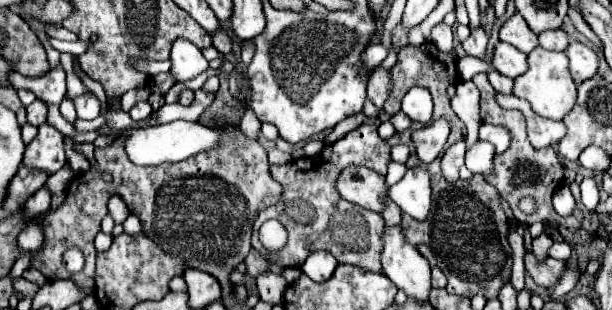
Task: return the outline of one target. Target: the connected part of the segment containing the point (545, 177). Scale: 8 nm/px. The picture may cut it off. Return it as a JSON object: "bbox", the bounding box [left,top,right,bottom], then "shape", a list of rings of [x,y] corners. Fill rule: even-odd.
{"bbox":[473,74,583,230],"shape":[[[485,74],[473,76],[475,86],[481,90],[481,120],[485,124],[495,124],[495,126],[505,126],[511,132],[511,148],[507,152],[503,152],[503,156],[495,156],[493,160],[493,172],[487,178],[489,184],[493,184],[499,194],[509,202],[513,216],[523,222],[523,224],[533,224],[533,222],[545,222],[545,220],[557,220],[561,228],[569,228],[569,230],[577,230],[581,226],[583,220],[583,212],[575,210],[575,214],[571,214],[569,218],[561,218],[553,206],[551,206],[551,196],[555,192],[555,188],[559,184],[563,184],[563,166],[555,154],[553,148],[545,148],[545,150],[535,150],[527,138],[527,130],[525,130],[525,116],[519,110],[505,110],[495,102],[495,90],[491,88],[489,80]],[[523,198],[533,198],[535,200],[535,212],[529,216],[525,212],[519,210],[519,200]]]}

